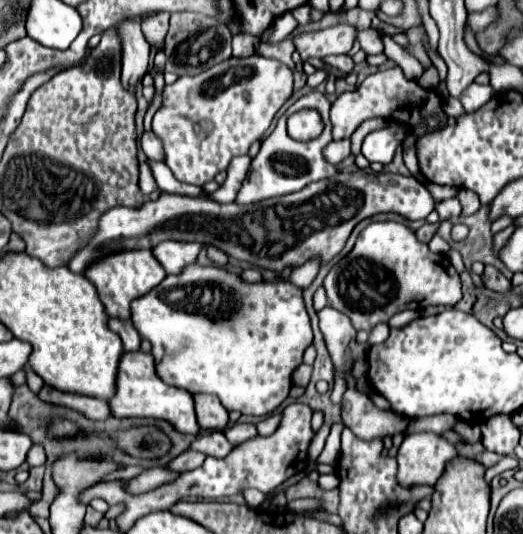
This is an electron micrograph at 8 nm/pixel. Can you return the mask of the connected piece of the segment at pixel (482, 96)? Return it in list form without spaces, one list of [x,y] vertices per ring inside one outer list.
[[[472,83],[472,85],[464,91],[464,97],[462,97],[462,105],[464,105],[466,113],[480,109],[480,107],[492,97],[492,93],[494,93],[494,89],[492,89],[490,85]]]

